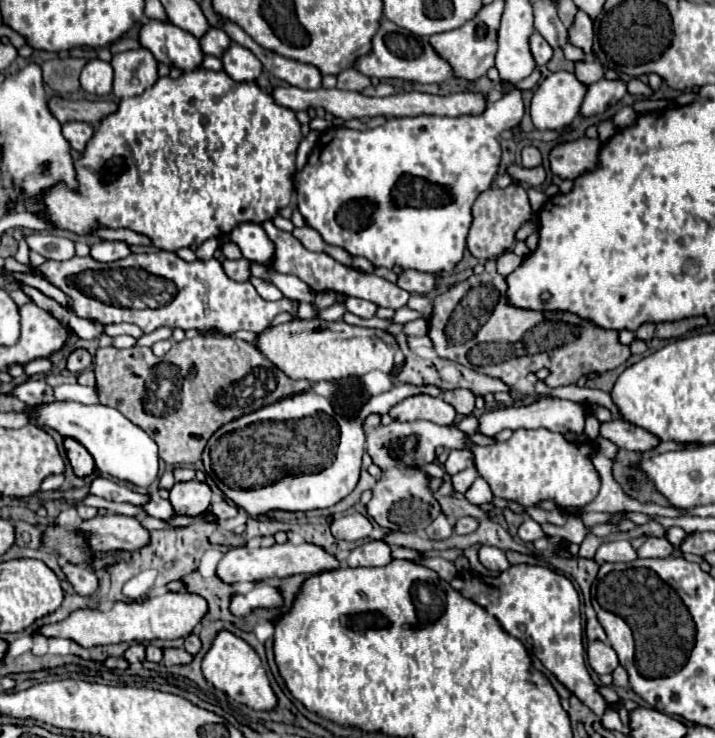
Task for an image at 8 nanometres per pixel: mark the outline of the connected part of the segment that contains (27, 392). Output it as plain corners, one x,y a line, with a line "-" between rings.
25,381
13,389
13,395
27,405
53,403
53,387
45,381

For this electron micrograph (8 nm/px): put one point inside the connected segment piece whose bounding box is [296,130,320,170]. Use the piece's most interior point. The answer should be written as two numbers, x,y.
305,147

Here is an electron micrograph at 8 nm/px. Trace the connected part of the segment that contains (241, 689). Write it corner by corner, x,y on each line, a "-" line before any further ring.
229,631
217,633
213,647
203,659
203,675
215,689
227,693
231,699
245,703
255,711
271,711
277,705
277,697
269,685
269,679
261,665
259,655
243,639
235,637

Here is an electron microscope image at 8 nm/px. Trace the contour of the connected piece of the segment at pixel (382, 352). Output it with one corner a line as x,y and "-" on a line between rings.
295,319
289,323
281,323
277,327
269,327
259,335
257,347
275,363
287,377
291,379
307,379
311,383
317,381
337,381
343,377
353,377
353,375
365,375
369,371
383,371
387,375
395,373
397,361
395,355
399,353
399,345
395,341
395,335
387,333
385,329
369,329
369,327
357,327
357,325
347,325
345,321
321,321
321,319

